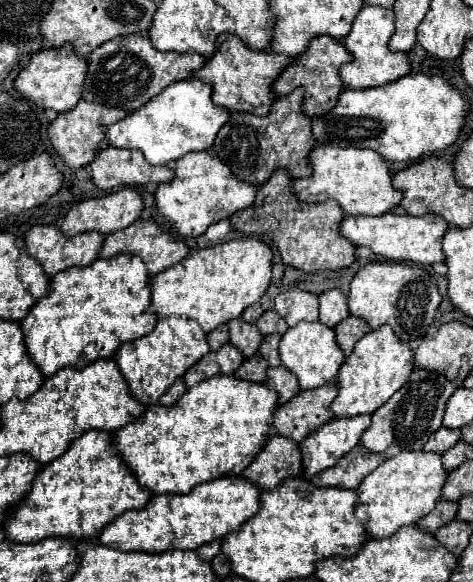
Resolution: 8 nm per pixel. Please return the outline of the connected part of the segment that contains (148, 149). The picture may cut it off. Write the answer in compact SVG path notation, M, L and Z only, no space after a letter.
M194 78L174 82L166 86L158 96L154 96L154 100L106 128L106 142L116 148L140 150L144 158L154 166L174 162L188 152L206 150L214 142L218 128L228 120L228 110L212 104L210 96L210 84L198 82Z

